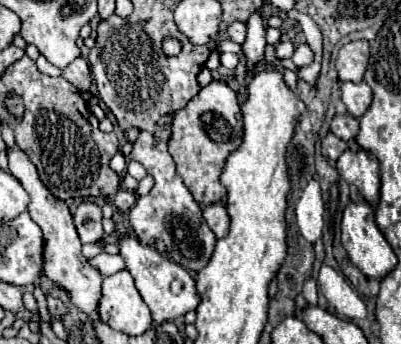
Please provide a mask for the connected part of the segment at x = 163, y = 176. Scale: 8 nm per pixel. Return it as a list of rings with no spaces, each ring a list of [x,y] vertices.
[[[141,132],[133,142],[133,150],[129,154],[131,160],[137,160],[145,166],[145,170],[155,178],[155,186],[147,196],[139,196],[135,208],[129,212],[129,222],[141,244],[153,244],[153,240],[161,238],[167,246],[169,256],[187,270],[199,272],[211,258],[215,248],[215,234],[209,230],[201,216],[199,204],[193,200],[191,192],[185,188],[181,176],[175,170],[175,162],[167,150],[167,142],[157,140],[149,132]]]

